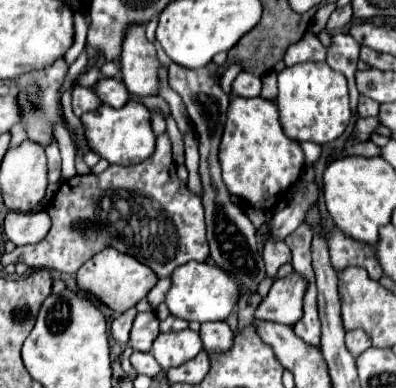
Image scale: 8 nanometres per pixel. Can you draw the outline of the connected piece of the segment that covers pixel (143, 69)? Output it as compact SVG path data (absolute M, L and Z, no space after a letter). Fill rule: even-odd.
M130 23L122 39L122 77L130 93L158 95L158 57L146 39L146 23Z

